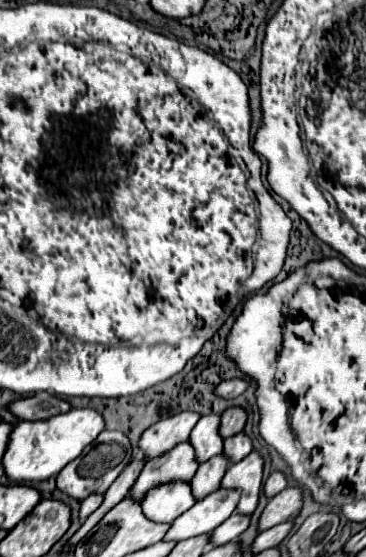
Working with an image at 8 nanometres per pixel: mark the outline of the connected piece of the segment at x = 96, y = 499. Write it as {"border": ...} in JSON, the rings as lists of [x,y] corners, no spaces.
{"border":[[[90,495],[88,499],[84,499],[80,505],[80,519],[84,521],[88,515],[92,515],[98,509],[98,505],[102,503],[102,499],[104,499],[102,495]]]}

